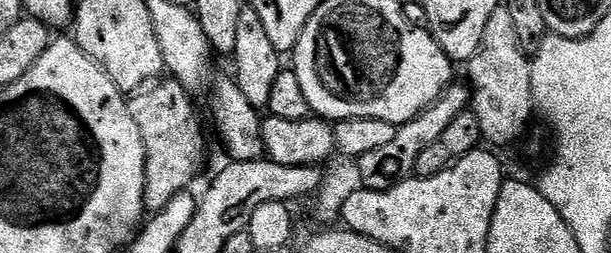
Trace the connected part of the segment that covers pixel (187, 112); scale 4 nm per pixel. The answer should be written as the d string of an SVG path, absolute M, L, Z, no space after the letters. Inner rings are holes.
M162 80L129 99L130 115L132 120L136 120L136 128L140 128L140 140L144 140L144 200L147 211L160 211L172 196L191 189L194 177L201 172L206 162L206 138L202 135L202 126L198 123L198 114L190 98L193 98L191 91L178 82Z

